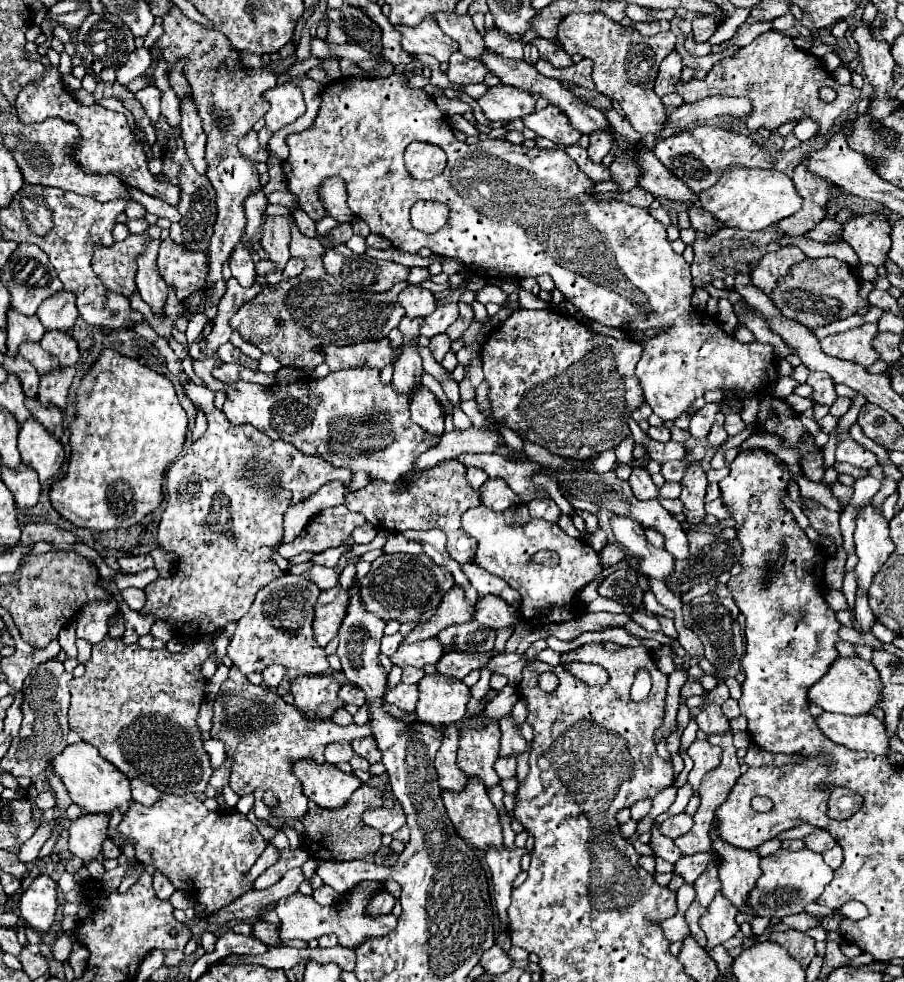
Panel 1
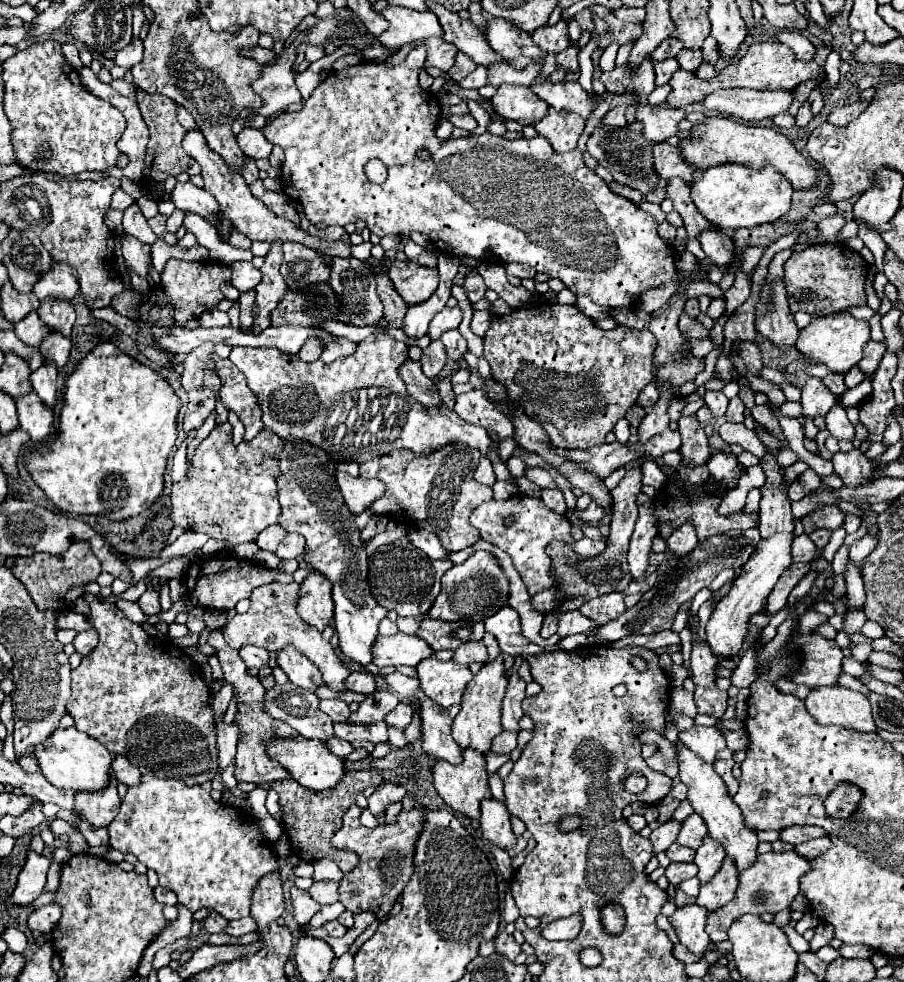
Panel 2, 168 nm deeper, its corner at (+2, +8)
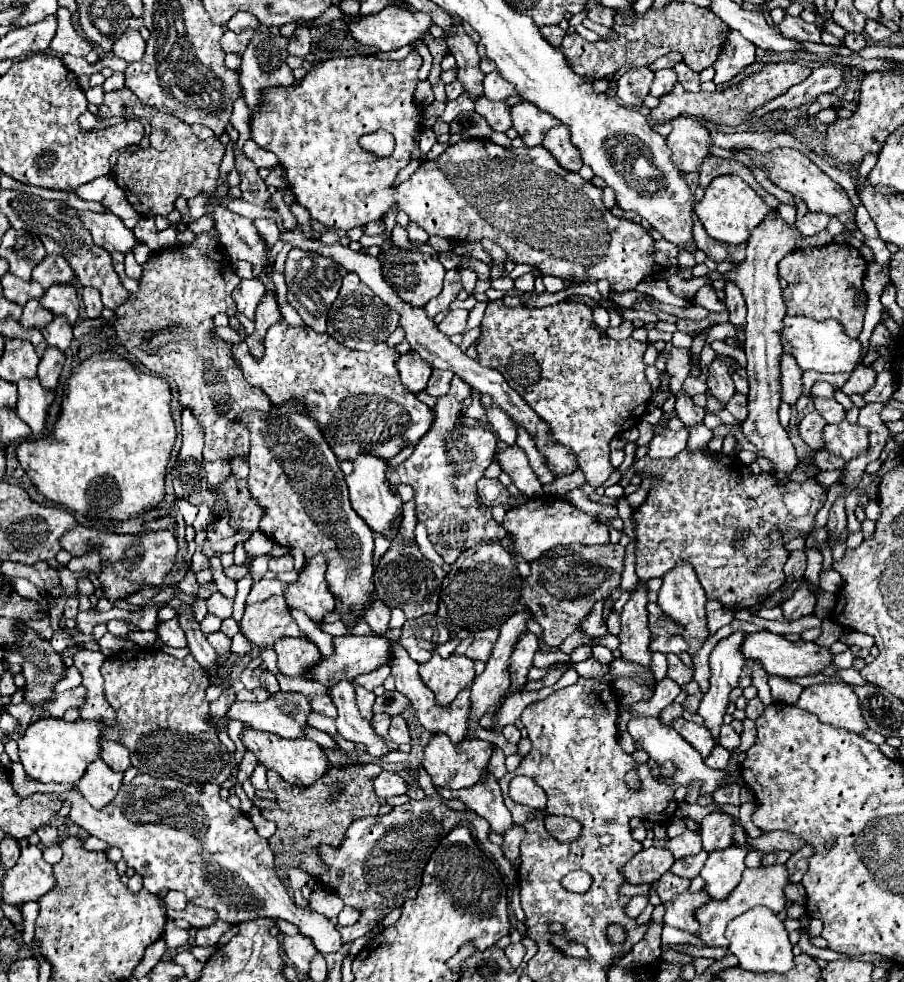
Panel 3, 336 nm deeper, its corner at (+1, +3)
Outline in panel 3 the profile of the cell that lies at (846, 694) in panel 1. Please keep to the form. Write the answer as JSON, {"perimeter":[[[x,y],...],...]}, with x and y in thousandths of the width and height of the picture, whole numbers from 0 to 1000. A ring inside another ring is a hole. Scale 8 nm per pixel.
{"perimeter":[[[838,643],[838,645],[827,645],[823,647],[823,653],[819,657],[823,671],[836,673],[845,679],[850,687],[863,687],[863,689],[889,689],[889,687],[900,687],[907,685],[912,679],[920,677],[920,665],[914,659],[907,659],[896,653],[883,653],[876,655],[865,647],[856,647],[850,643]]]}

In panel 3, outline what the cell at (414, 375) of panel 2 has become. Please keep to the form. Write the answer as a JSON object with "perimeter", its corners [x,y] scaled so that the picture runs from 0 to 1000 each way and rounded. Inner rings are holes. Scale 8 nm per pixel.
{"perimeter":[[[458,357],[442,362],[442,366],[438,368],[438,376],[442,380],[445,392],[456,400],[469,398],[478,382],[478,372],[469,370],[469,366],[465,366],[465,362],[460,362]]]}

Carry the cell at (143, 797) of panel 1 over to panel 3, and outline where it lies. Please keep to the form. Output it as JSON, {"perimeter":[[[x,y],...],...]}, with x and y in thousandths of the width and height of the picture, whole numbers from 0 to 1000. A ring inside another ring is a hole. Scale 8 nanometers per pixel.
{"perimeter":[[[115,748],[111,751],[111,771],[117,775],[119,781],[124,781],[126,785],[139,785],[144,781],[144,765],[128,757],[128,755],[119,755],[115,753]]]}

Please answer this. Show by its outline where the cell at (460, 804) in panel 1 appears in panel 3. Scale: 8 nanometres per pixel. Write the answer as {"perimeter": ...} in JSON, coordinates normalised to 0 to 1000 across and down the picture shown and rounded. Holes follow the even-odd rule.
{"perimeter":[[[478,748],[476,757],[469,763],[467,779],[473,785],[473,789],[478,791],[478,797],[482,801],[513,803],[513,801],[527,799],[535,791],[542,769],[544,769],[544,759],[540,755],[527,753],[527,751],[522,751],[522,753],[513,751],[509,757],[502,759],[493,748]]]}

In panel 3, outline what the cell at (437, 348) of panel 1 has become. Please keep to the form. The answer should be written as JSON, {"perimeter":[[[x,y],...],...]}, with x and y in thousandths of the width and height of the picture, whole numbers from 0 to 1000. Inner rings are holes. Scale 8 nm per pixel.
{"perimeter":[[[480,376],[476,388],[473,388],[473,394],[471,394],[471,400],[478,402],[478,404],[487,404],[487,402],[493,402],[496,400],[496,394],[498,394],[498,388],[500,388],[502,380],[500,378],[489,378],[489,376]]]}

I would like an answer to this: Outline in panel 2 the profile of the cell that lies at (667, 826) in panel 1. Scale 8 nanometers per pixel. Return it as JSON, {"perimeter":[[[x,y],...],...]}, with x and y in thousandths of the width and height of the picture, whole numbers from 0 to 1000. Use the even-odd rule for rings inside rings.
{"perimeter":[[[744,833],[738,835],[736,839],[731,839],[729,843],[725,843],[725,845],[720,847],[720,851],[718,851],[718,855],[722,857],[722,866],[725,866],[725,868],[738,866],[738,864],[747,857],[751,845],[753,845],[753,837],[751,837],[751,835],[744,835]]]}

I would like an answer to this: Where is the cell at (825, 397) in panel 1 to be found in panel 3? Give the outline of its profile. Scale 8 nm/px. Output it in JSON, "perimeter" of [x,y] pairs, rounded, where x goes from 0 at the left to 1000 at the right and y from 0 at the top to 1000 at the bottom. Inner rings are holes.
{"perimeter":[[[898,419],[896,423],[892,423],[883,435],[885,445],[889,447],[889,451],[900,457],[900,459],[909,459],[912,457],[912,447],[909,447],[909,437],[912,437],[912,425],[905,419]]]}

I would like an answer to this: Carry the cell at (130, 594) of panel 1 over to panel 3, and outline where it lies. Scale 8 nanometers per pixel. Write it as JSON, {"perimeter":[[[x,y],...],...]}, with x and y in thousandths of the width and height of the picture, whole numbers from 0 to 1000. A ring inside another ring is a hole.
{"perimeter":[[[197,630],[179,632],[177,641],[175,641],[175,649],[181,653],[181,657],[206,659],[206,649],[204,649],[204,643],[199,641],[199,636],[197,636]]]}

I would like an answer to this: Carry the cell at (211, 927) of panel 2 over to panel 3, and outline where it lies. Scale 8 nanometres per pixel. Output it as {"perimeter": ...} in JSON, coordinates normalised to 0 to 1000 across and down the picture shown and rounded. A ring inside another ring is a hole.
{"perimeter":[[[177,914],[177,922],[184,925],[185,934],[191,937],[206,936],[212,944],[221,946],[221,944],[230,944],[232,940],[239,938],[239,930],[235,926],[228,926],[228,924],[217,924],[215,920],[208,920],[204,928],[195,928],[185,923],[181,914]]]}

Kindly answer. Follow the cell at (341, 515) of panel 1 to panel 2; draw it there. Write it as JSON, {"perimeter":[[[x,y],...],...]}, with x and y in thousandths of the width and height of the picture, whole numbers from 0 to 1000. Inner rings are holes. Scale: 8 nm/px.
{"perimeter":[[[317,544],[315,546],[315,550],[309,554],[309,558],[306,558],[306,566],[309,568],[313,568],[313,570],[317,570],[317,568],[331,568],[331,564],[335,564],[335,560],[337,560],[337,548],[335,546],[331,546],[331,544]]]}

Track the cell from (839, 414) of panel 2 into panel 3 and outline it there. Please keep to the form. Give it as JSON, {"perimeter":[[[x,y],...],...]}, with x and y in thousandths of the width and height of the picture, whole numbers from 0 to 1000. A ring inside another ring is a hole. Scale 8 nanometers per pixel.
{"perimeter":[[[900,404],[900,416],[914,427],[914,431],[929,431],[936,425],[934,414],[925,406],[912,406],[912,404]]]}

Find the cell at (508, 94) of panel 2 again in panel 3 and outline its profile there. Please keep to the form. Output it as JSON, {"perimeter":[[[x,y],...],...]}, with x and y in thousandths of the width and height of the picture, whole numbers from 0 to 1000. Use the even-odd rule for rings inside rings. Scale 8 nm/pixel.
{"perimeter":[[[577,103],[566,109],[566,129],[573,133],[582,150],[600,148],[602,137],[615,127],[619,127],[619,123],[613,117],[597,113],[588,105]]]}

